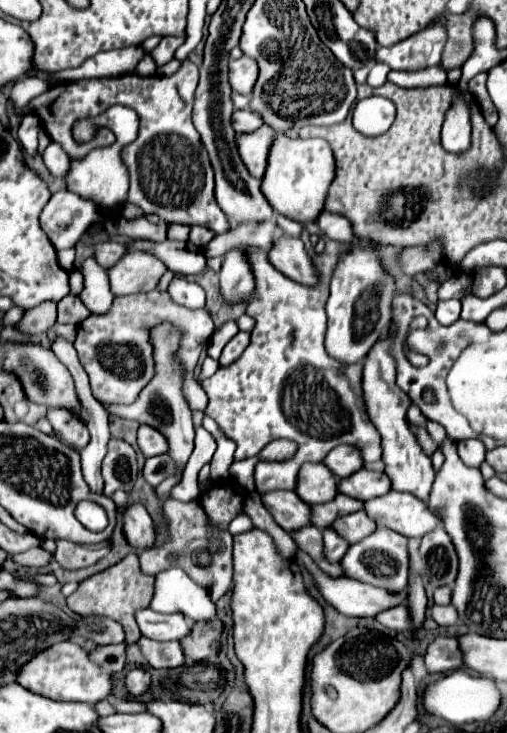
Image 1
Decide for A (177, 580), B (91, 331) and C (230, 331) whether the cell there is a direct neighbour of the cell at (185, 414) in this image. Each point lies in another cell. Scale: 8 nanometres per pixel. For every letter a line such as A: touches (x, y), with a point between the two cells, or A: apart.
A: apart
B: touches (154, 367)
C: apart

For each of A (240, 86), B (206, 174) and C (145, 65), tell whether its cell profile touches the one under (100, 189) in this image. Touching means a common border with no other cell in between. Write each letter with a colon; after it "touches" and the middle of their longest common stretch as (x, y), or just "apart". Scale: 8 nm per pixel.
A: apart
B: touches (128, 173)
C: apart

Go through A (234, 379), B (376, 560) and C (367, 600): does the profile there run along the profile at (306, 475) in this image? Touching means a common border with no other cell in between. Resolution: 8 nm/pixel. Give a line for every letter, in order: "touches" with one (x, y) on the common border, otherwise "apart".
A: touches (301, 466)
B: apart
C: apart

